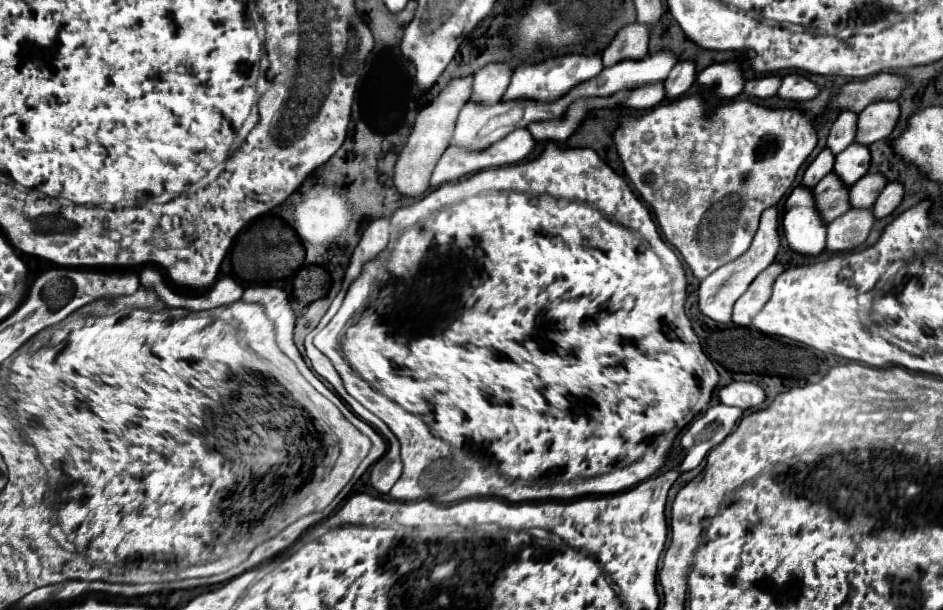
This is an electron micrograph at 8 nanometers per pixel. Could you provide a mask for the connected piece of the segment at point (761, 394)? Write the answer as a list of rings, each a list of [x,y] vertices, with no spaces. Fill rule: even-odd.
[[[733,381],[719,389],[719,401],[739,409],[753,409],[765,401],[765,391],[751,381]]]

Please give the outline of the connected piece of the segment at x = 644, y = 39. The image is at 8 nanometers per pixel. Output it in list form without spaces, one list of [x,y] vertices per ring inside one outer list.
[[[641,23],[627,25],[619,29],[611,45],[603,51],[603,67],[611,67],[619,61],[639,61],[647,55],[647,45],[649,45],[649,29]]]

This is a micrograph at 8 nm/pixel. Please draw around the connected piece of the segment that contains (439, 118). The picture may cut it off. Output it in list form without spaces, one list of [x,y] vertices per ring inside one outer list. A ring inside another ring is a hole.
[[[463,77],[463,79],[453,79],[427,107],[423,107],[417,115],[417,121],[413,125],[413,131],[409,135],[407,145],[403,147],[397,163],[395,163],[395,187],[401,195],[405,197],[421,197],[429,189],[429,177],[439,161],[439,157],[445,151],[445,145],[449,143],[449,137],[453,135],[453,125],[457,121],[457,115],[461,107],[465,105],[469,97],[469,85],[473,77]]]

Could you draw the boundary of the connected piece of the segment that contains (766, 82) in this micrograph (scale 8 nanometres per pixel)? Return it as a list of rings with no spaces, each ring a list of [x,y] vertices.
[[[765,75],[765,77],[749,79],[743,87],[743,93],[749,95],[749,97],[757,97],[757,99],[769,99],[777,93],[779,85],[781,85],[781,77]]]

